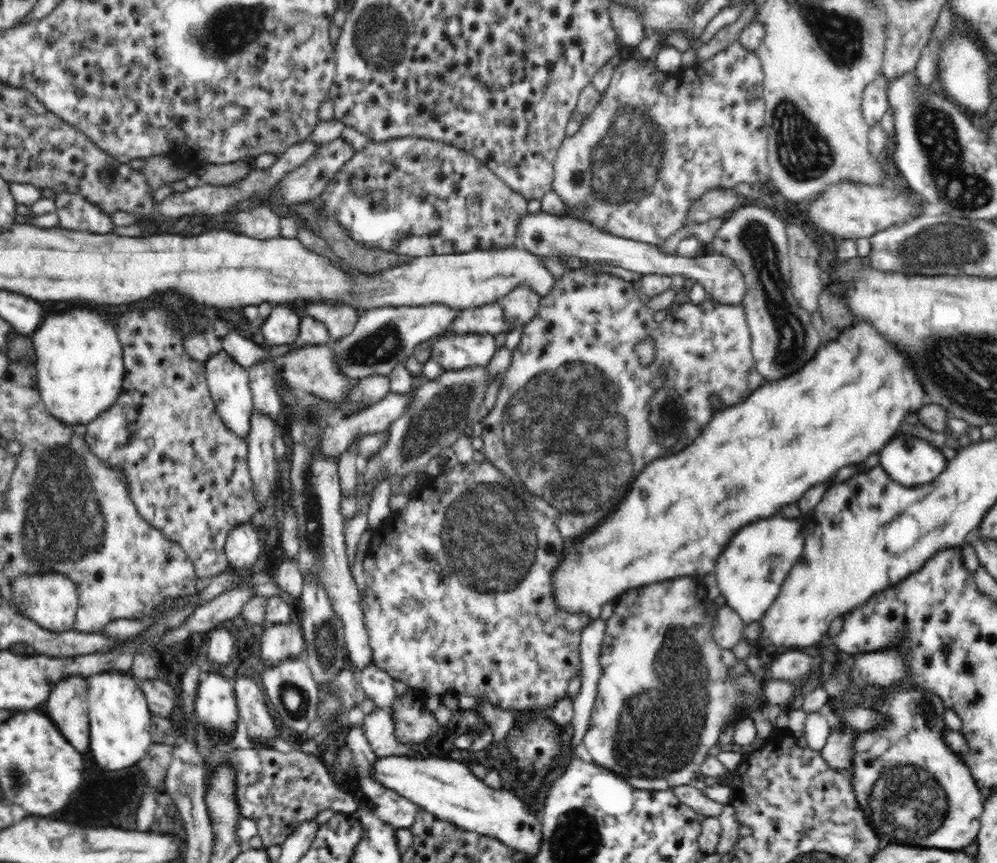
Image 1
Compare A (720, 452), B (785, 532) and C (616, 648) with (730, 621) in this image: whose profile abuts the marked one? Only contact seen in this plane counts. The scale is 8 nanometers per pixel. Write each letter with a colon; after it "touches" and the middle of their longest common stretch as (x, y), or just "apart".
A: apart
B: touches (736, 612)
C: touches (711, 635)

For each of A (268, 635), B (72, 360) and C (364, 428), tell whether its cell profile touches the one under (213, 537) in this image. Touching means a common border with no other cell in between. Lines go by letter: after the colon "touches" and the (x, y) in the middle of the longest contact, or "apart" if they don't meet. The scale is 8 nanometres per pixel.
A: apart
B: touches (122, 380)
C: apart

